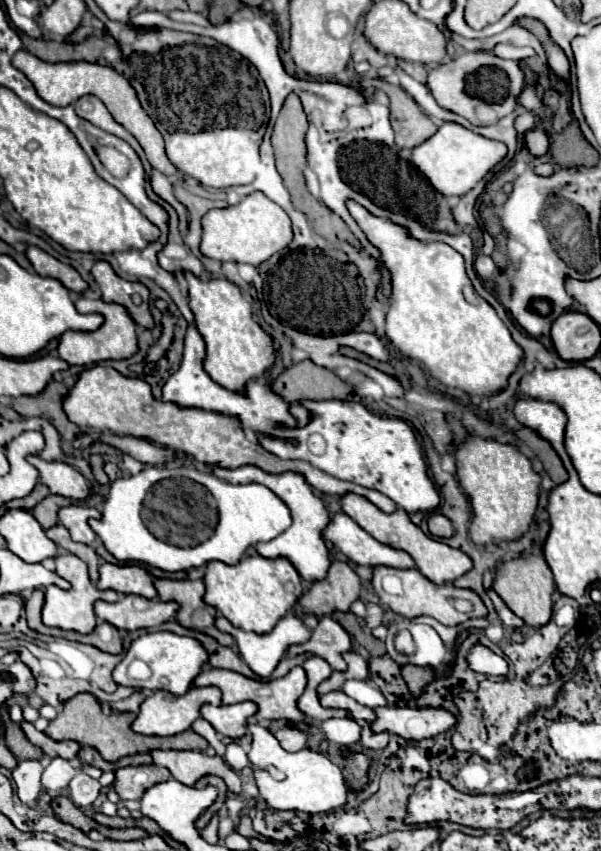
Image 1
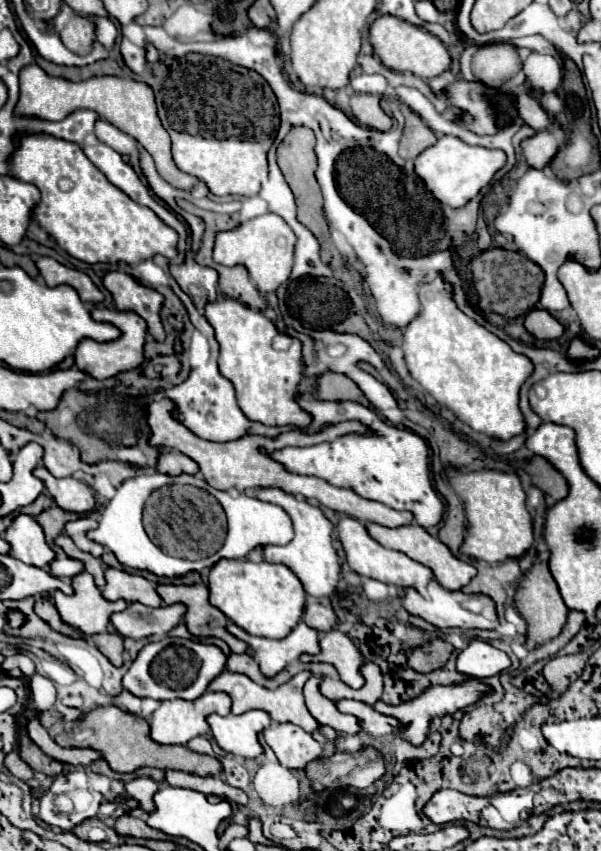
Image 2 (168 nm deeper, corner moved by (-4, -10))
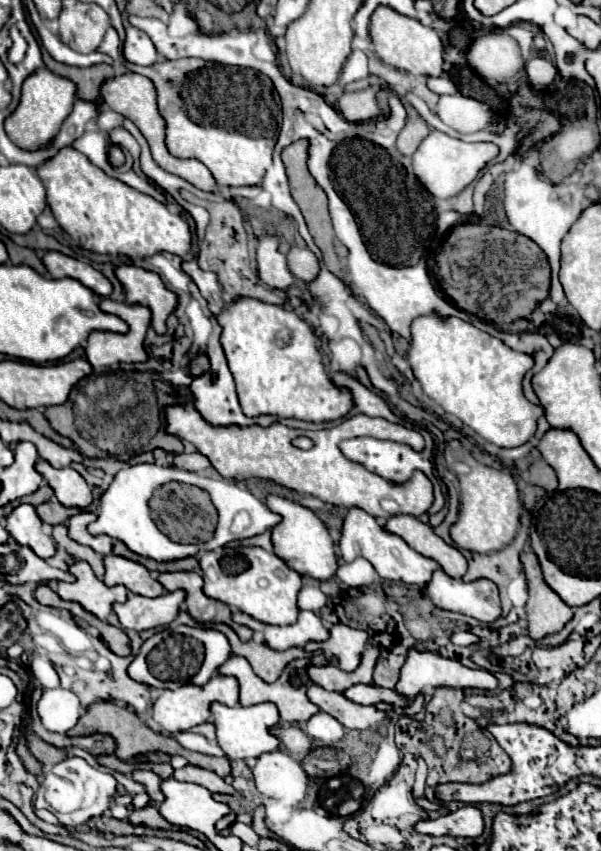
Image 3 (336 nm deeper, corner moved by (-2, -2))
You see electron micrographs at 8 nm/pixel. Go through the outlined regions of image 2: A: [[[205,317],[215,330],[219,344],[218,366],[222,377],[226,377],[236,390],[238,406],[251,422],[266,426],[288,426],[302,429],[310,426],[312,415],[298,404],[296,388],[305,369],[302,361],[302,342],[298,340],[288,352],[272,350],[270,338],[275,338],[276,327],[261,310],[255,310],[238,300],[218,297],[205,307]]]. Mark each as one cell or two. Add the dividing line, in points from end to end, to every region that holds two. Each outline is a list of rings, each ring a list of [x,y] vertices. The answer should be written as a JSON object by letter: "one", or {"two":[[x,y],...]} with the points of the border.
{"A":"one"}

